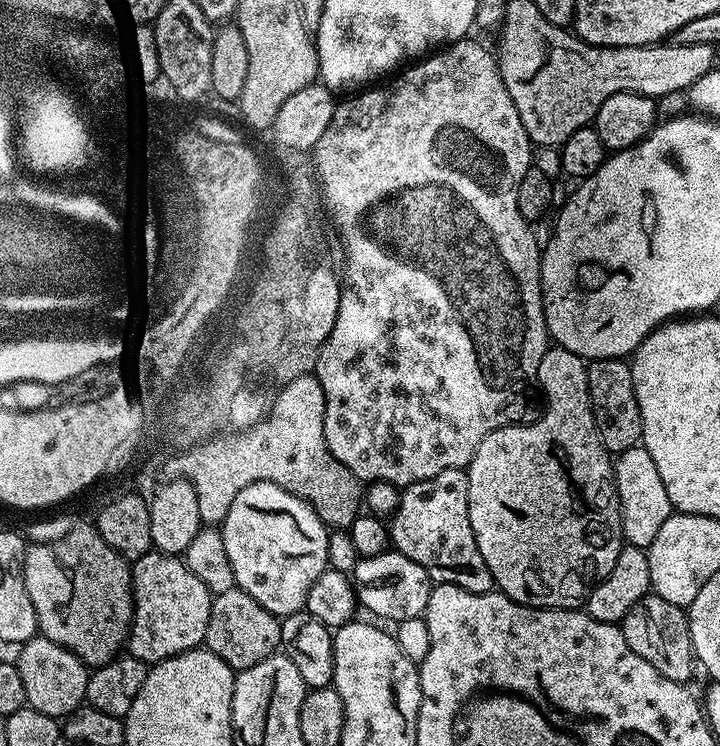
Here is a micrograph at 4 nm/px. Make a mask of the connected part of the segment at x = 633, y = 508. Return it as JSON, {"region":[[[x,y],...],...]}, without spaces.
{"region":[[[637,446],[619,453],[614,460],[616,474],[616,493],[620,499],[620,525],[624,531],[625,541],[631,547],[647,550],[654,538],[658,538],[658,530],[662,530],[662,522],[673,515],[674,509],[666,494],[666,486],[662,486],[662,477],[654,466],[654,458],[642,446]]]}

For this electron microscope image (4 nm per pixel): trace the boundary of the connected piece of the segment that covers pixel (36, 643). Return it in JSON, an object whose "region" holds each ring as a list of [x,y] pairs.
{"region":[[[39,634],[19,645],[17,652],[20,653],[14,657],[14,663],[21,675],[22,686],[26,688],[27,707],[47,716],[67,718],[85,703],[86,682],[90,672],[74,653]]]}

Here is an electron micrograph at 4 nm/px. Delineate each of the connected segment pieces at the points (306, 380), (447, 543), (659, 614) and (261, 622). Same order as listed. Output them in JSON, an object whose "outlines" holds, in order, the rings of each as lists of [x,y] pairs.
{"outlines":[[[[315,375],[294,378],[281,387],[263,417],[264,428],[252,432],[248,440],[240,440],[240,444],[228,452],[232,468],[228,468],[224,488],[216,488],[216,496],[204,496],[204,500],[198,500],[201,521],[208,526],[219,525],[230,510],[228,500],[234,502],[232,492],[238,495],[246,486],[270,482],[305,500],[329,529],[351,529],[362,512],[362,484],[353,472],[338,462],[338,458],[334,458],[334,454],[330,454],[324,433],[325,414],[324,390]]],[[[465,469],[442,470],[442,474],[434,478],[407,485],[401,491],[399,506],[390,517],[390,544],[395,551],[425,568],[436,584],[453,584],[471,592],[493,591],[492,575],[470,526]]],[[[655,594],[643,596],[625,614],[622,621],[624,637],[638,654],[638,658],[646,658],[658,674],[670,678],[682,685],[689,683],[692,676],[692,662],[694,664],[694,653],[692,651],[692,635],[688,629],[688,613],[685,609],[678,607],[674,602],[666,602],[666,598]]],[[[235,587],[219,593],[212,601],[210,622],[206,626],[203,643],[209,652],[213,652],[222,662],[226,662],[234,670],[243,670],[258,666],[260,662],[277,655],[281,647],[281,617],[266,610],[250,594]]]]}

